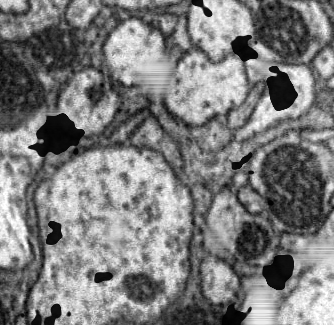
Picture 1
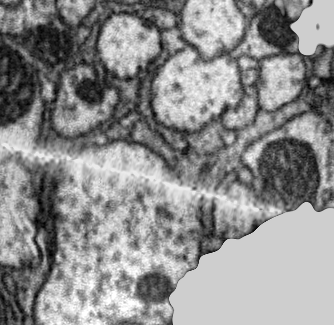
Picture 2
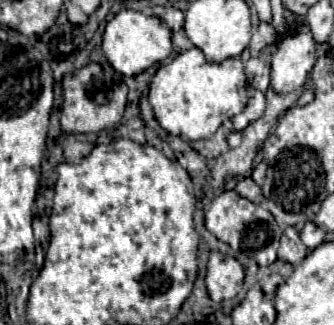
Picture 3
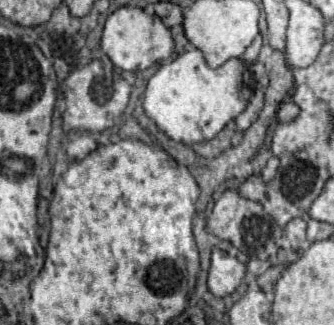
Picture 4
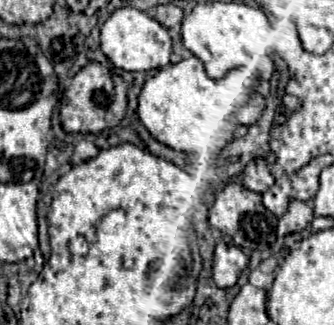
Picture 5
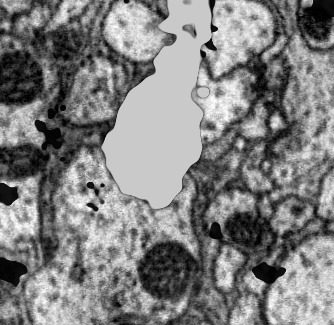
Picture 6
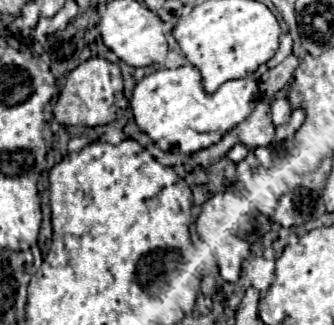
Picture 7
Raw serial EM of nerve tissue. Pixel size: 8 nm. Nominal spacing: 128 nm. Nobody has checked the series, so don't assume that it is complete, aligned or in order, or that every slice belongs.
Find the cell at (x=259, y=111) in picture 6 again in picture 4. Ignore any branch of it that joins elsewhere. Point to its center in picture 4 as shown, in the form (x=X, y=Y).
(x=248, y=119)

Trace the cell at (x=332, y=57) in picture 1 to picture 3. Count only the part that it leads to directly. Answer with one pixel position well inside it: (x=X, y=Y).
(x=321, y=18)

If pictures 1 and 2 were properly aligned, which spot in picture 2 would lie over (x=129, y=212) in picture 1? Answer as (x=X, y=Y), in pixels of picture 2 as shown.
(x=135, y=213)

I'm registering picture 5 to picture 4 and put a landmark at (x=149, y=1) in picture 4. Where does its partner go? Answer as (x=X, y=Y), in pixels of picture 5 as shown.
(x=147, y=6)

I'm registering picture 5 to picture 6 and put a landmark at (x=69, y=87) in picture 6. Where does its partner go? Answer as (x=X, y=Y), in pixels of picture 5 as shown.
(x=67, y=92)

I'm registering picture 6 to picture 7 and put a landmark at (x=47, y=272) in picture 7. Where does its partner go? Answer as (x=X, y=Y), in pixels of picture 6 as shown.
(x=51, y=267)

